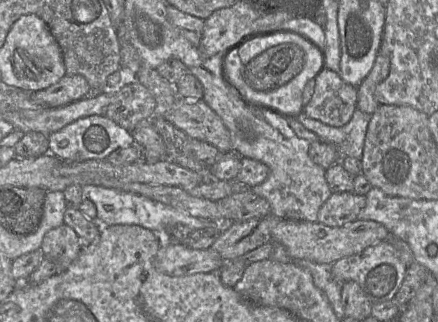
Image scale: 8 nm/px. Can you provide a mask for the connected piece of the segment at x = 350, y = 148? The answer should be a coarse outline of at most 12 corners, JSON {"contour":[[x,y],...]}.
{"contour":[[357,108],[342,127],[303,115],[306,129],[337,148],[362,160],[372,115]]}

